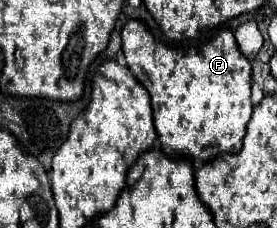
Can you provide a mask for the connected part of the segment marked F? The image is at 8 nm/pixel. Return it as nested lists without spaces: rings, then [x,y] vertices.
[[[130,20],[122,30],[122,52],[134,78],[148,90],[152,98],[154,126],[166,156],[206,164],[214,160],[218,154],[240,152],[246,124],[252,116],[252,104],[250,104],[252,78],[250,78],[250,62],[240,54],[234,34],[230,30],[220,30],[220,34],[214,40],[210,40],[210,44],[174,48],[156,42],[142,22]]]

